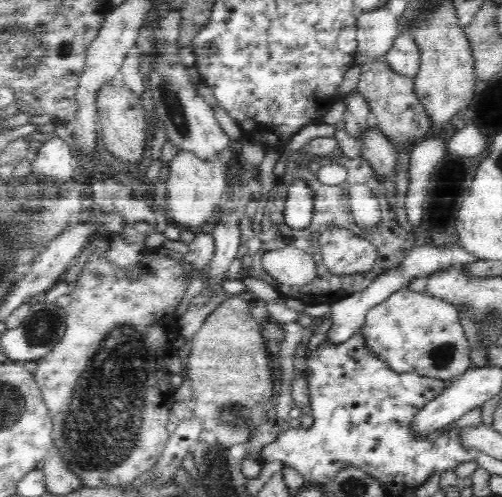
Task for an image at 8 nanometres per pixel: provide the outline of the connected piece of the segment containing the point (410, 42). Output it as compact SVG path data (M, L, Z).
M399 30L393 46L383 56L386 63L397 73L414 78L419 70L419 49L415 39Z

